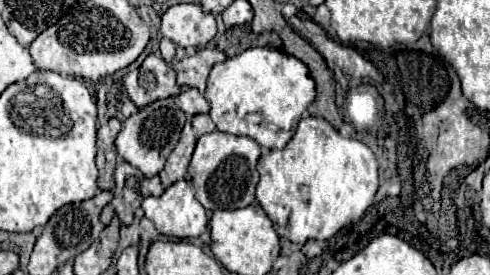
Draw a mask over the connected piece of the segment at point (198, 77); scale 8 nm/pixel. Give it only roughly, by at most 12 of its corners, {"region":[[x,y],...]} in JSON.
{"region":[[202,49],[174,65],[178,85],[204,93],[210,69],[226,55]]}

